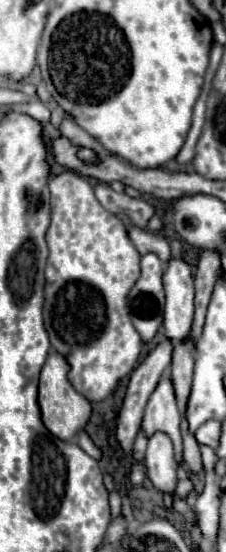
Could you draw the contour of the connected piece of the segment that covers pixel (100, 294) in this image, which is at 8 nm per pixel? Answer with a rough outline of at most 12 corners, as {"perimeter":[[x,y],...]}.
{"perimeter":[[87,177],[49,181],[45,327],[103,401],[135,369],[141,255]]}

